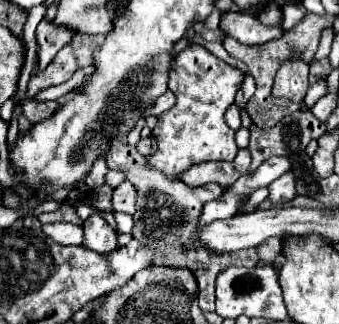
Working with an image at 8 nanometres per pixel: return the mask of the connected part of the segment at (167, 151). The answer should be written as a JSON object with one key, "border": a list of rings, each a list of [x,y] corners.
{"border":[[[189,46],[183,52],[177,54],[177,62],[173,62],[169,90],[177,96],[177,104],[159,116],[157,126],[153,128],[153,138],[157,140],[157,152],[147,158],[147,164],[159,172],[165,174],[169,180],[179,180],[179,176],[189,170],[191,166],[205,162],[205,160],[233,160],[237,156],[237,144],[235,144],[235,132],[225,124],[223,114],[233,104],[235,92],[239,90],[239,84],[243,80],[241,70],[225,64],[223,60],[215,58],[209,50],[203,46]]]}

